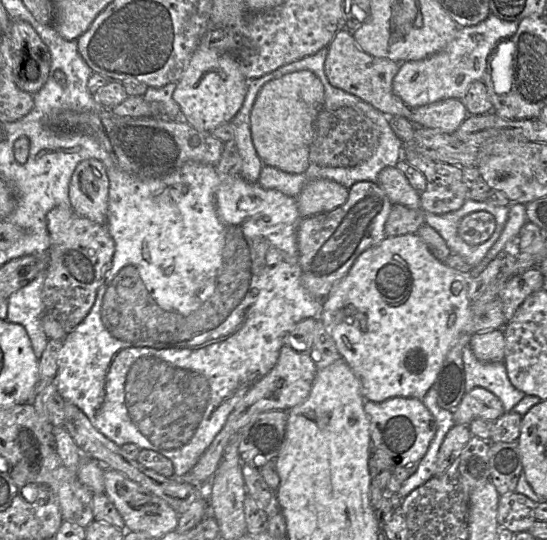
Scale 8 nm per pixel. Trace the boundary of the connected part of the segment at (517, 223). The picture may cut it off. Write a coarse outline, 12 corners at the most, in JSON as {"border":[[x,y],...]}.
{"border":[[522,203],[508,205],[508,217],[498,240],[469,271],[469,280],[512,241],[526,222]]}

